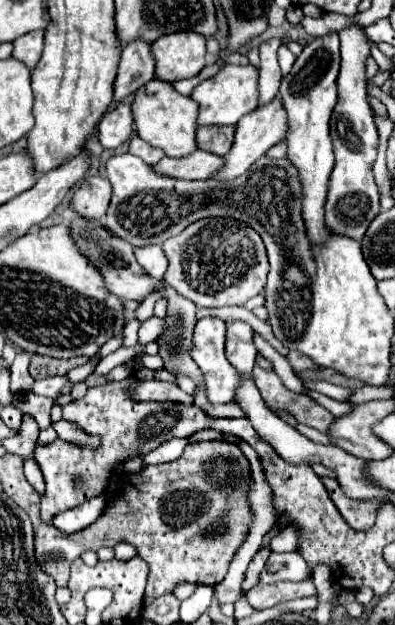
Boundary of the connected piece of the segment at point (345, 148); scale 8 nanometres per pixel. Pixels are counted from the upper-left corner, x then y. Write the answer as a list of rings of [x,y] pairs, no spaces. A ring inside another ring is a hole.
[[[351,25],[339,33],[341,39],[341,69],[337,75],[337,105],[331,115],[331,139],[335,149],[335,167],[329,179],[325,203],[325,221],[329,231],[361,241],[371,219],[379,213],[379,187],[371,167],[377,157],[377,127],[365,91],[365,59],[369,57],[367,35],[361,27]]]

